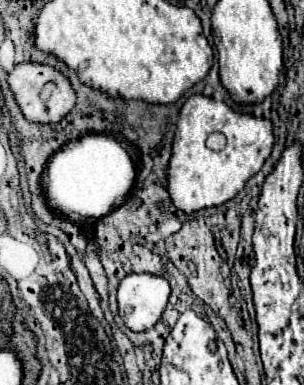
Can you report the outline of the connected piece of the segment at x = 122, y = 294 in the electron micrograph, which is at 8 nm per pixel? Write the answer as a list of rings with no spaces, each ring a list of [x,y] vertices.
[[[127,274],[119,282],[119,314],[127,328],[143,332],[153,328],[171,296],[171,286],[157,274]]]

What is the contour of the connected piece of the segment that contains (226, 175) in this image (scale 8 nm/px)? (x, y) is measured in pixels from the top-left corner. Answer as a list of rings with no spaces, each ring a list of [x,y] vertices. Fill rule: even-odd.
[[[193,94],[181,108],[179,124],[173,140],[173,154],[169,160],[169,194],[173,204],[183,212],[195,212],[209,206],[219,206],[231,200],[245,182],[261,170],[275,144],[273,122],[255,114],[243,114],[217,102],[205,94]],[[211,132],[227,136],[227,146],[221,152],[209,150],[205,140]]]

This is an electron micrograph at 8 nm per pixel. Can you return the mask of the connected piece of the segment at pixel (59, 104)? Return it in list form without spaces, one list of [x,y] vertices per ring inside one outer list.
[[[21,62],[15,66],[13,72],[9,72],[7,80],[9,80],[9,86],[15,94],[17,104],[21,106],[25,118],[31,122],[41,122],[41,124],[59,122],[75,106],[75,90],[73,90],[69,78],[61,70],[57,70],[49,64]]]

